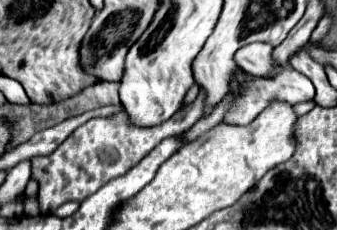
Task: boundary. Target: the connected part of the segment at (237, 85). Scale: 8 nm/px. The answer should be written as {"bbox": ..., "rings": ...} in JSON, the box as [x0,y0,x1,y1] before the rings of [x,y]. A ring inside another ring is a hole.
{"bbox":[222,69,314,125],"rings":[[[240,69],[232,77],[230,93],[238,93],[238,95],[232,101],[230,109],[224,113],[222,123],[248,125],[272,99],[282,99],[282,101],[288,101],[290,105],[296,105],[300,101],[312,101],[314,99],[314,85],[312,85],[312,81],[306,75],[298,73],[296,69],[284,69],[276,79],[260,79],[260,77],[254,77],[252,73],[246,73],[244,69]]]}

